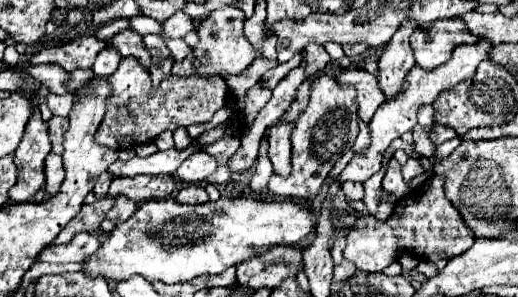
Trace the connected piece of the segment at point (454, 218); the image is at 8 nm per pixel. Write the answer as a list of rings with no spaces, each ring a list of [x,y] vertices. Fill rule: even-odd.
[[[432,175],[422,185],[412,189],[404,199],[400,199],[396,203],[390,219],[380,223],[376,229],[380,229],[380,237],[378,237],[380,239],[378,247],[382,249],[380,255],[378,257],[358,257],[358,261],[360,261],[358,269],[368,271],[368,273],[376,273],[384,265],[394,261],[396,239],[398,239],[402,251],[410,251],[418,259],[428,259],[428,261],[436,263],[438,269],[444,269],[448,259],[462,255],[474,243],[474,231],[464,223],[460,211],[444,195],[444,177],[442,175]],[[366,263],[374,263],[374,267],[364,267]]]

